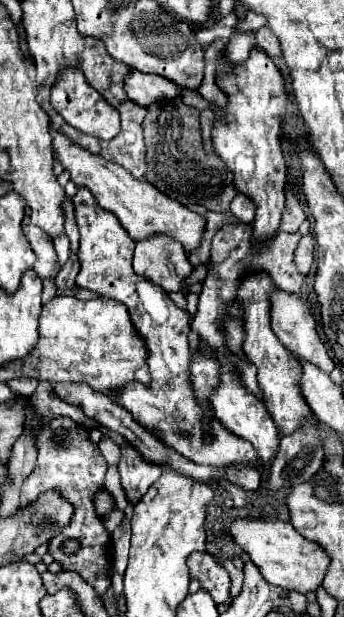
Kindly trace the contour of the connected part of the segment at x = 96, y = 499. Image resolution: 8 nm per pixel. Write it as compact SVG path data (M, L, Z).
M104 490L104 492L96 492L94 496L92 496L92 502L94 502L94 508L96 508L96 514L98 514L98 518L104 518L108 512L112 512L112 506L110 506L110 500L112 496Z

